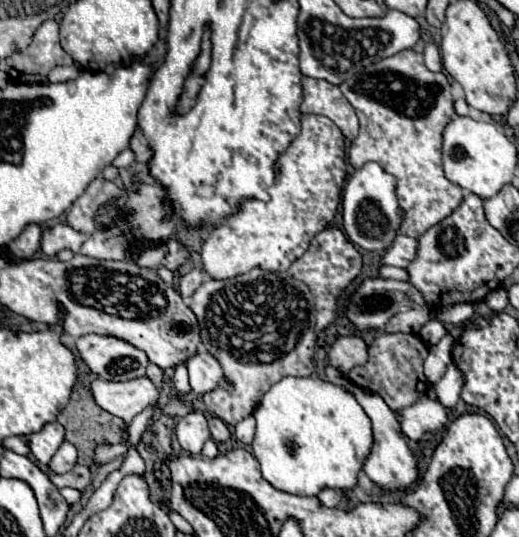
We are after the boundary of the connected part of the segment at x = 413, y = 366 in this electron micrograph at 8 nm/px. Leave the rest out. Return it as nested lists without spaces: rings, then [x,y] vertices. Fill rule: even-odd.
[[[384,332],[384,334],[378,334],[374,338],[372,346],[368,348],[368,362],[364,366],[356,366],[348,374],[348,378],[356,386],[382,396],[386,400],[386,404],[396,414],[400,414],[404,408],[416,404],[416,400],[420,398],[420,390],[424,394],[428,388],[426,376],[422,372],[422,364],[426,360],[426,354],[428,354],[428,346],[424,344],[424,340],[420,336],[402,334],[402,332],[396,332],[396,334]]]

